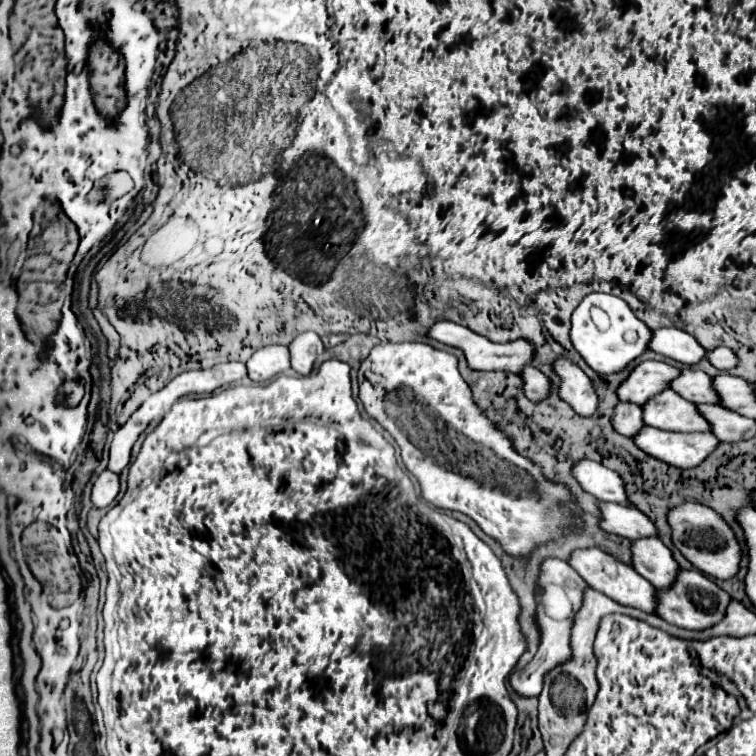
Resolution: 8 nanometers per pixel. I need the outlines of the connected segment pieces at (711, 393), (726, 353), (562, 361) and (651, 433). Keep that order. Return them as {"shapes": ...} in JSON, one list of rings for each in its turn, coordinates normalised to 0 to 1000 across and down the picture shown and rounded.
{"shapes":[[[[901,488],[898,499],[888,504],[885,515],[898,520],[903,528],[925,536],[925,533],[951,533],[951,525],[940,509],[940,499],[930,491]]],[[[946,459],[943,464],[935,464],[933,472],[935,472],[938,480],[940,480],[943,485],[948,485],[951,491],[962,491],[962,488],[972,485],[975,478],[978,478],[964,459]]],[[[739,472],[729,483],[739,496],[739,525],[753,533],[766,549],[784,549],[790,541],[790,522],[771,488],[750,472]]],[[[856,562],[837,583],[851,599],[898,620],[922,618],[951,586],[943,573],[890,573]]]]}

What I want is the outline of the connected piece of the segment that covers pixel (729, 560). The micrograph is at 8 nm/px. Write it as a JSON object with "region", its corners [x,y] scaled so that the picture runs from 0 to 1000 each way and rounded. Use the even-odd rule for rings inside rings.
{"region":[[[903,665],[882,679],[882,692],[888,697],[888,716],[903,731],[909,742],[925,755],[946,766],[967,766],[978,755],[980,724],[967,702],[967,697],[938,671],[927,665]]]}

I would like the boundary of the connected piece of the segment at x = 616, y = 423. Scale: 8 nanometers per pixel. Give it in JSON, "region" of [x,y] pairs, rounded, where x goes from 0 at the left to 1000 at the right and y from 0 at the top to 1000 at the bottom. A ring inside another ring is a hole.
{"region":[[[816,533],[813,546],[808,552],[808,562],[816,573],[827,575],[827,578],[837,578],[840,570],[845,570],[853,560],[848,552],[848,538],[837,536],[837,533]]]}

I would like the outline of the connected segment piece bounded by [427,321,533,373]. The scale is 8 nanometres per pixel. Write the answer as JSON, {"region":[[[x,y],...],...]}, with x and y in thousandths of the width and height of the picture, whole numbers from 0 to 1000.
{"region":[[[578,425],[578,427],[573,427],[567,433],[567,438],[565,438],[565,446],[575,448],[581,454],[589,454],[589,456],[610,462],[615,467],[620,488],[628,488],[628,491],[665,488],[665,491],[687,493],[705,475],[705,456],[700,451],[694,451],[694,448],[687,448],[687,451],[679,451],[679,454],[649,454],[647,448],[626,440],[623,435],[618,435],[612,430],[604,430],[604,427],[597,427],[597,425]]]}

